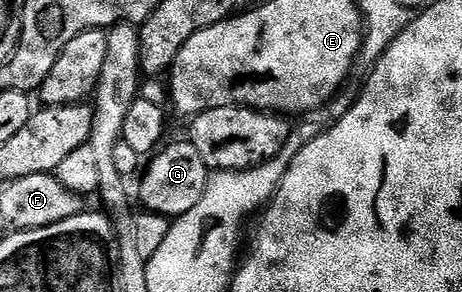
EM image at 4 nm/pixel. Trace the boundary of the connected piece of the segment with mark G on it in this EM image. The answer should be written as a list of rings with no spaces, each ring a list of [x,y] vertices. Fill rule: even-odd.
[[[190,139],[175,141],[172,145],[164,144],[148,161],[151,162],[148,165],[146,162],[141,173],[143,182],[139,185],[139,201],[143,204],[140,206],[146,212],[174,219],[193,211],[193,207],[201,203],[201,195],[205,195],[207,190],[209,170]]]

